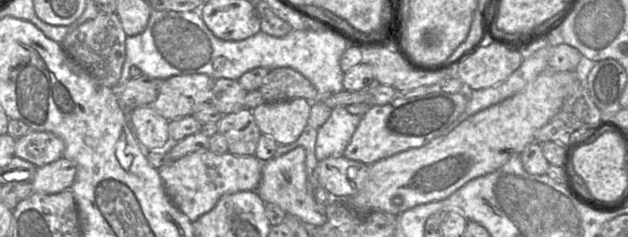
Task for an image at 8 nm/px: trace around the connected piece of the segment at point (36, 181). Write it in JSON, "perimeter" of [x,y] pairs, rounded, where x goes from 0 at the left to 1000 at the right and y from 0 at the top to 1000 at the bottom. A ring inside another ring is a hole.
{"perimeter":[[[97,662],[59,713],[49,755],[53,810],[89,819],[111,797],[123,730],[121,688]]]}

